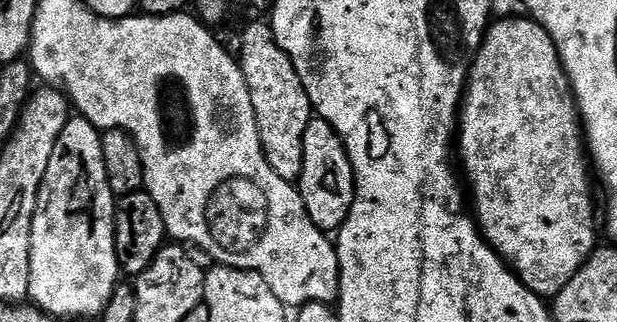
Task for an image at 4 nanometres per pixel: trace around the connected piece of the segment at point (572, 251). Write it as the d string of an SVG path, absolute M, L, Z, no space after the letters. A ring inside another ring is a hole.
M529 16L499 18L487 29L486 39L483 40L482 47L479 48L474 62L470 65L470 79L466 81L466 93L460 107L460 133L456 138L456 150L457 153L462 153L460 166L464 171L465 181L468 183L468 194L472 199L472 210L476 215L478 228L482 231L486 243L500 255L503 262L517 274L519 280L533 294L543 300L553 299L554 295L560 292L560 288L564 288L564 284L568 284L568 280L576 276L578 269L599 245L600 239L598 239L598 230L594 227L594 190L590 187L592 170L588 165L588 150L584 145L584 130L580 125L574 87L571 86L570 78L562 67L556 44L552 44L552 36L548 36L546 29L533 18Z

